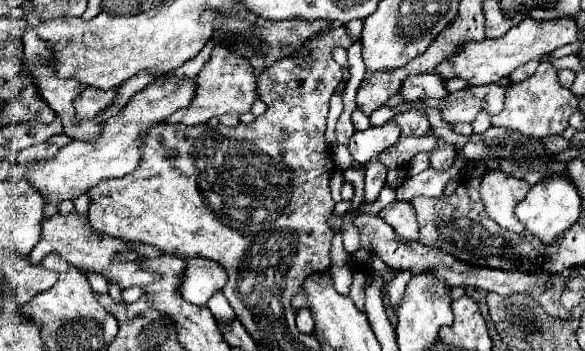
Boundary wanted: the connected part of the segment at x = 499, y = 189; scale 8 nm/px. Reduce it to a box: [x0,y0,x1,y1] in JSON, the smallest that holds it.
[480,169,526,233]

